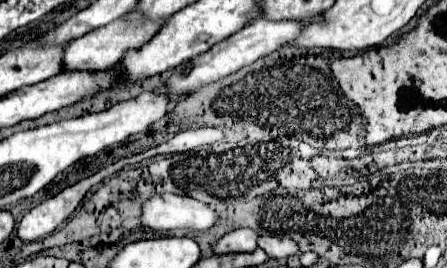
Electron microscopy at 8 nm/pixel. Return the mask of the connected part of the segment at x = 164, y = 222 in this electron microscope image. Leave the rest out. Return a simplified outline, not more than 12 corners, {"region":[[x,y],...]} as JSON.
{"region":[[155,195],[141,223],[155,231],[217,225],[217,213],[187,195]]}

